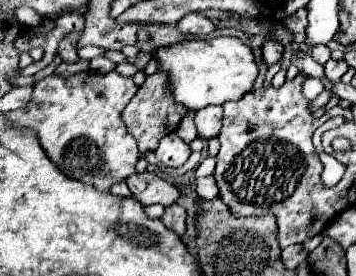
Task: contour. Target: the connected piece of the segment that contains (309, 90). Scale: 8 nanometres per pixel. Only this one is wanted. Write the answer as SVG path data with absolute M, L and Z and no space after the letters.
M309 77L305 80L303 84L302 93L303 96L308 100L311 101L316 98L322 91L324 91L324 84L321 80Z

